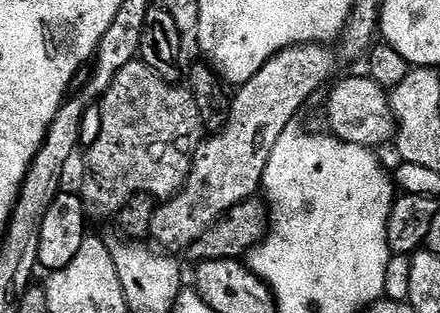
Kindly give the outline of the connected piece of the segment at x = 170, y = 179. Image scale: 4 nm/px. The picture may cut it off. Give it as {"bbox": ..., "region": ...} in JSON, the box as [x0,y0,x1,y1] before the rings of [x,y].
{"bbox":[79,58,207,217],"region":[[[138,58],[115,74],[111,86],[99,101],[99,107],[103,127],[99,129],[99,138],[95,138],[93,145],[84,153],[85,177],[79,187],[86,209],[92,215],[94,212],[97,216],[116,217],[132,196],[152,196],[158,202],[172,198],[184,186],[193,165],[195,150],[207,135],[189,88],[159,78],[151,66]]]}

